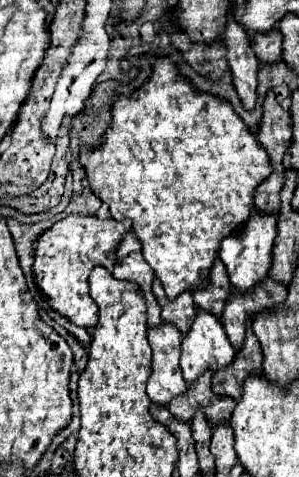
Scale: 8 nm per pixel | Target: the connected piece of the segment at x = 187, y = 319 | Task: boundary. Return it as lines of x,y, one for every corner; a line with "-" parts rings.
155,279
153,281
153,293
161,305
163,321
171,321
171,325
177,325
177,329
181,329
181,333
185,335
189,331
189,325
193,325
193,317
197,315
191,291
185,291
175,301
171,301
171,299
167,299
159,279

